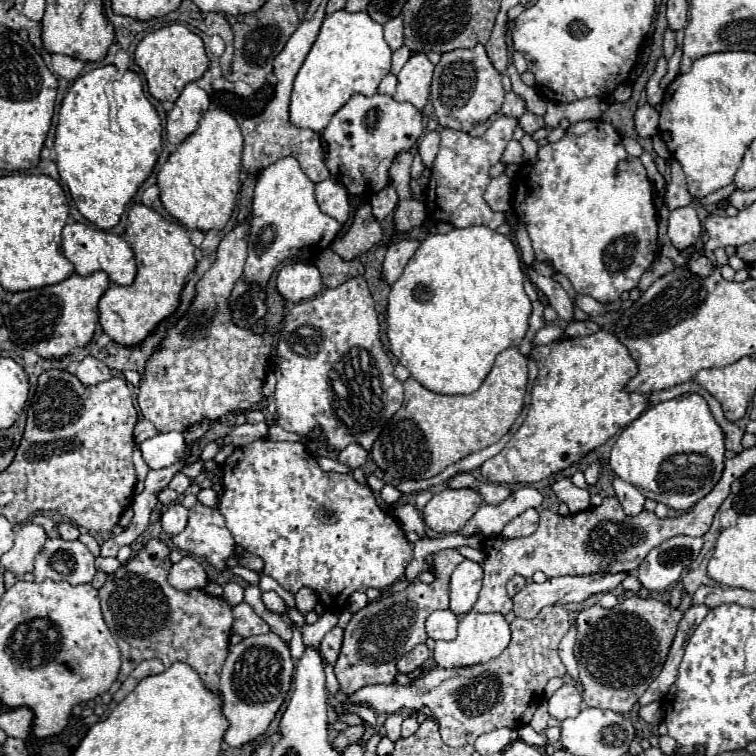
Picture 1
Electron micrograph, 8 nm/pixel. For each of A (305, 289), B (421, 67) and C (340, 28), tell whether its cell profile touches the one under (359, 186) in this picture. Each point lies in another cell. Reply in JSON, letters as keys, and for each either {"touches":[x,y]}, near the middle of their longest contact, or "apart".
{"A":"apart","B":{"touches":[407,102]},"C":{"touches":[344,104]}}

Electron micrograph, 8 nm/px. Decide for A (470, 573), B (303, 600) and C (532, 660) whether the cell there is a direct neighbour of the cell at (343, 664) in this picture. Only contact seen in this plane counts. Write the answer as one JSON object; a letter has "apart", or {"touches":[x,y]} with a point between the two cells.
{"A":{"touches":[450,581]},"B":"apart","C":{"touches":[371,684]}}

